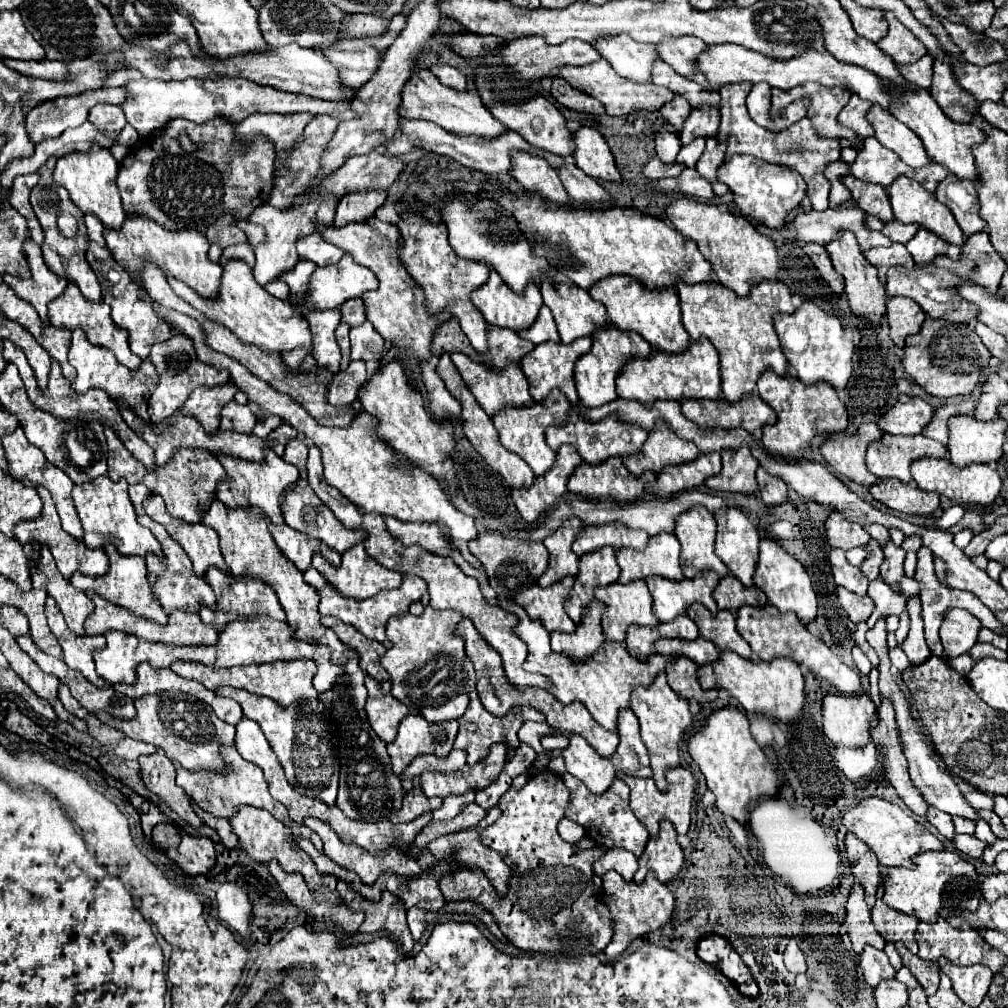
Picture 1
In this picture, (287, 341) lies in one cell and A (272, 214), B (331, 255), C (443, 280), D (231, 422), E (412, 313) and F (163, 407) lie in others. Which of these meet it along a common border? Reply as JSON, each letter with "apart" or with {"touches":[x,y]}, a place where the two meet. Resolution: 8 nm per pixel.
{"A":{"touches":[256,279]},"B":"apart","C":"apart","D":"apart","E":"apart","F":"apart"}

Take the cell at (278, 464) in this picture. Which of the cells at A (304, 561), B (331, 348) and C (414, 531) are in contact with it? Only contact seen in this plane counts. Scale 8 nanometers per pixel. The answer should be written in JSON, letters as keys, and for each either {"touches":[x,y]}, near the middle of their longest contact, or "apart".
{"A":{"touches":[277,524]},"B":"apart","C":"apart"}

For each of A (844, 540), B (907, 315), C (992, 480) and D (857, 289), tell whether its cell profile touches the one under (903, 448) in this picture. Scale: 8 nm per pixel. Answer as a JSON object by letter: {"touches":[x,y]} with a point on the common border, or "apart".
{"A":"apart","B":"apart","C":{"touches":[921,458]},"D":"apart"}

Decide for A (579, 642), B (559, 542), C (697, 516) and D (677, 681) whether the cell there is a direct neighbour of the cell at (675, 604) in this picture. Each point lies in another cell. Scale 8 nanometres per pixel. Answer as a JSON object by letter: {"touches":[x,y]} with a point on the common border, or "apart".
{"A":"apart","B":"apart","C":{"touches":[703,571]},"D":"apart"}

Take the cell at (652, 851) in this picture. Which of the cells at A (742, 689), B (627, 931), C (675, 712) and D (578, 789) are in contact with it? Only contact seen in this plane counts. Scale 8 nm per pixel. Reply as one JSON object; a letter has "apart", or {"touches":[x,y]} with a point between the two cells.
{"A":"apart","B":{"touches":[657,878]},"C":"apart","D":{"touches":[644,847]}}

